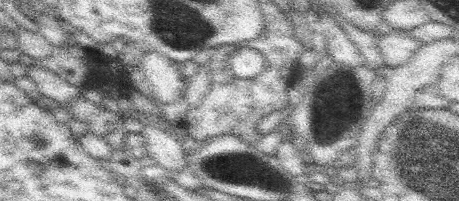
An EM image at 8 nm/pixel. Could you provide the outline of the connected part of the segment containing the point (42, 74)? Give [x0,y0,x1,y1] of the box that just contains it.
[26,66,83,107]

